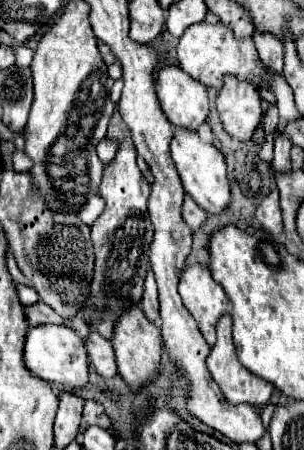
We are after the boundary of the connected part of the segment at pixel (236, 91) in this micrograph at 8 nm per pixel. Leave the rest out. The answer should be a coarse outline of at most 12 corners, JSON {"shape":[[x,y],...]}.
{"shape":[[223,78],[217,114],[223,130],[247,142],[261,120],[257,88]]}

